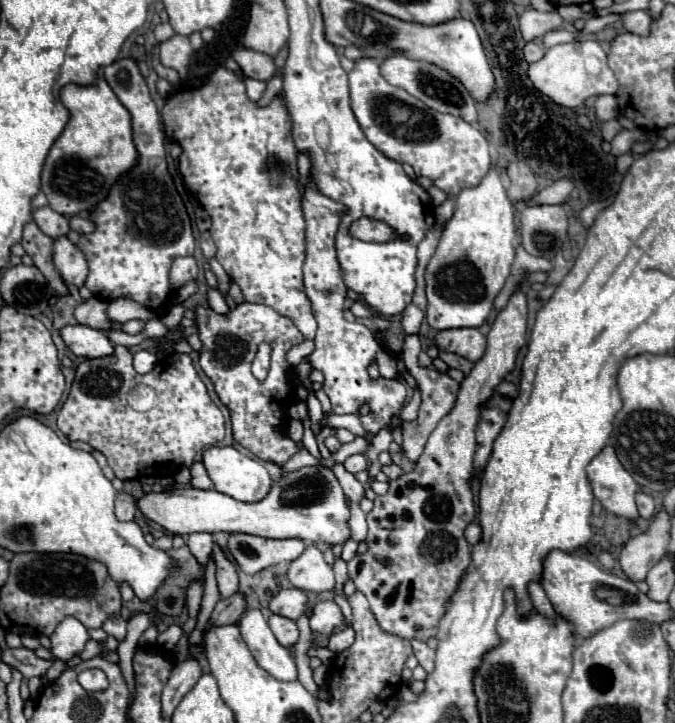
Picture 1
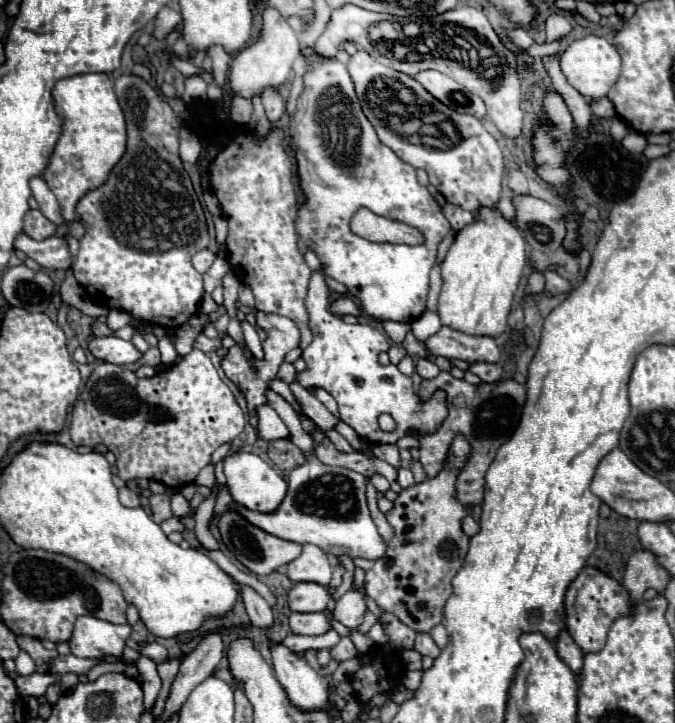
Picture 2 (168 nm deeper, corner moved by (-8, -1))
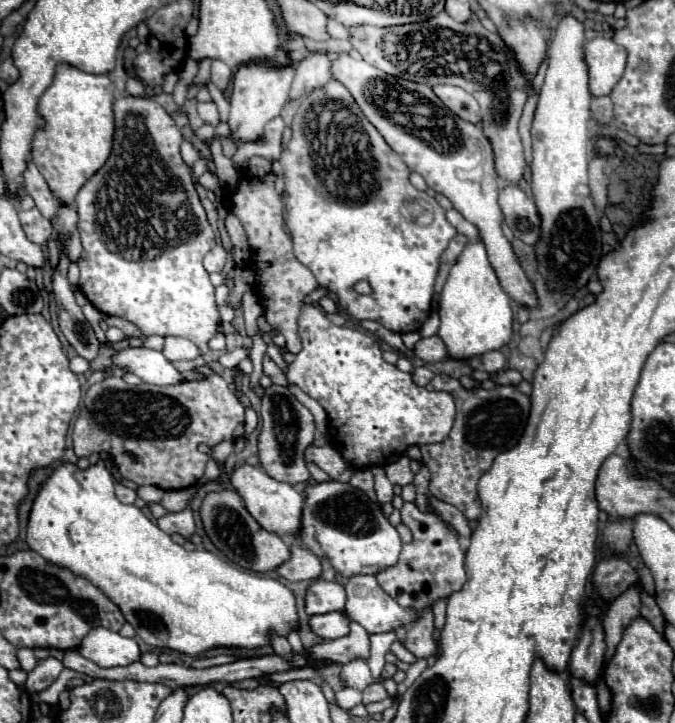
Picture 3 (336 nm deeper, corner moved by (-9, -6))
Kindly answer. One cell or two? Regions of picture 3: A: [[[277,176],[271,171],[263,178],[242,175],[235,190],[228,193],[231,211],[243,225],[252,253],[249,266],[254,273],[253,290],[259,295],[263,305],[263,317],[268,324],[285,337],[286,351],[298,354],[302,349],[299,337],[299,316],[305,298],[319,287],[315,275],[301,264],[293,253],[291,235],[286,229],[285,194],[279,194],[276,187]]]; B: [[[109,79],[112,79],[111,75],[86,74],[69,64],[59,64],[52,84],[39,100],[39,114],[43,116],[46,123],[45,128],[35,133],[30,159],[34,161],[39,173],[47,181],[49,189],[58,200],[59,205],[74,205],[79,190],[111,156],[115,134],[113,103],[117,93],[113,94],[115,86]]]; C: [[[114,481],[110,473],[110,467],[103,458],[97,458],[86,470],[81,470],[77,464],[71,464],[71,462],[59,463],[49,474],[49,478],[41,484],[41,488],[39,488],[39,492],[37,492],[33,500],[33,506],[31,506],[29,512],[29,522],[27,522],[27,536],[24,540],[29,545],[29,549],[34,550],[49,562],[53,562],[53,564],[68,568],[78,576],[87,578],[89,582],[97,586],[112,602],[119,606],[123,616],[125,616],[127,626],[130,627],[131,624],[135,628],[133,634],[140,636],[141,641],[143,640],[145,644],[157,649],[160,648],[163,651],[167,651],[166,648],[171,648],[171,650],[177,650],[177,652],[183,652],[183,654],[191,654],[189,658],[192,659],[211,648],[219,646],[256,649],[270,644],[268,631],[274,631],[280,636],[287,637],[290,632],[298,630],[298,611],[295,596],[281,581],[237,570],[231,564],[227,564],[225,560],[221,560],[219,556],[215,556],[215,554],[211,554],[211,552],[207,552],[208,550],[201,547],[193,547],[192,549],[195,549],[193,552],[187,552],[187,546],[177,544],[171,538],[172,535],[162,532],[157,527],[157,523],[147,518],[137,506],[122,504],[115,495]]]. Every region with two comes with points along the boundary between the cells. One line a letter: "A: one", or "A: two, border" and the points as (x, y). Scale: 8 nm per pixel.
A: one
B: one
C: one

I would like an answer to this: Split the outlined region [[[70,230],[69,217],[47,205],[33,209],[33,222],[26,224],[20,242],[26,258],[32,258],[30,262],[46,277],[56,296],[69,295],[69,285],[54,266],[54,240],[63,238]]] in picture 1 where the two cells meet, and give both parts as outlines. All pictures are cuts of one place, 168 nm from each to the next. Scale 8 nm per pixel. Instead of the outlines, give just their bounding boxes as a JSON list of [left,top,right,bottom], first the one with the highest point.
[[33,205,71,241],[20,222,69,295]]

